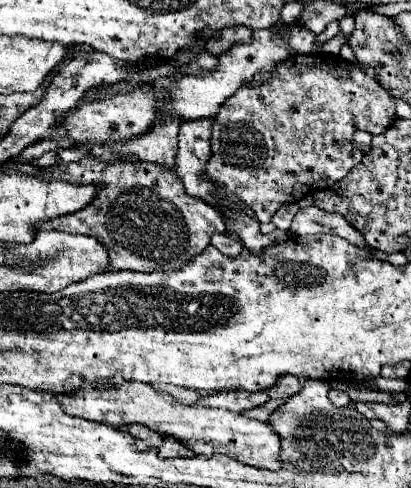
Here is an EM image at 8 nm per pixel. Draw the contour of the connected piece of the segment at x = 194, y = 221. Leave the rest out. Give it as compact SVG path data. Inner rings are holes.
M81 160L57 164L35 174L41 180L65 180L73 184L97 184L101 192L95 200L75 212L39 224L41 230L59 230L87 234L107 244L111 252L111 270L177 270L193 256L201 254L215 232L223 232L223 216L203 200L187 196L183 182L159 164L151 162L115 162Z

